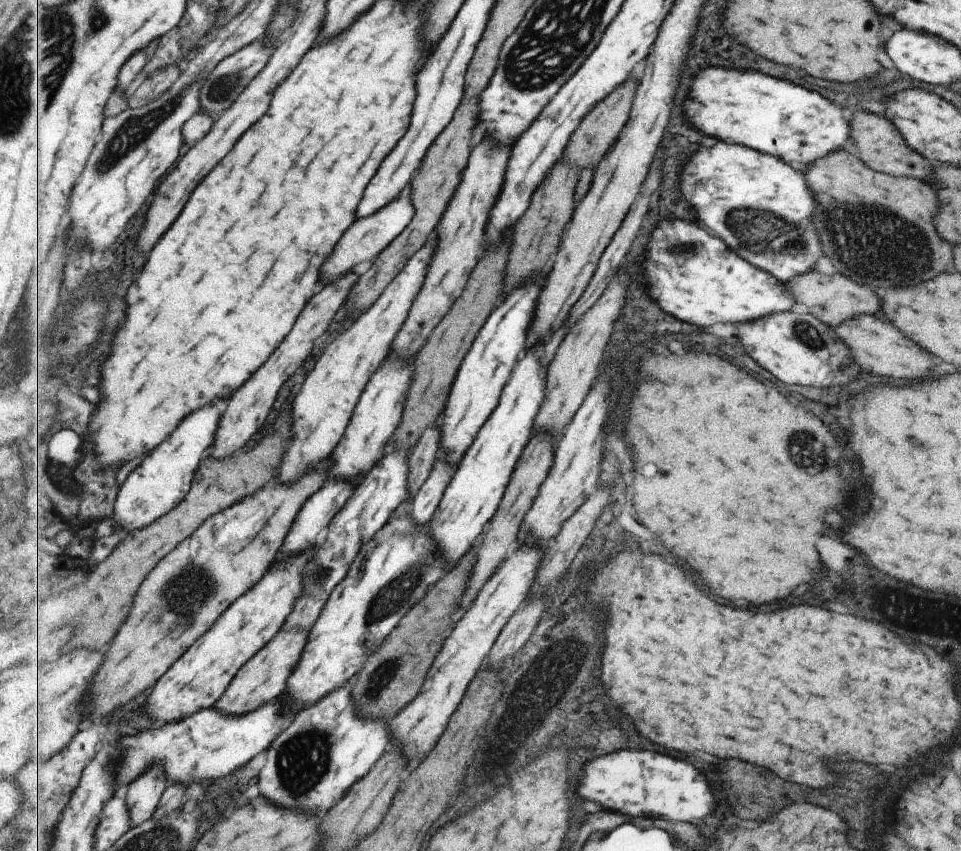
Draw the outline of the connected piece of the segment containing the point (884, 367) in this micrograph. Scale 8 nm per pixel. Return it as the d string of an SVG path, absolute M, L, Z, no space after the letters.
M858 314L851 317L850 320L840 322L839 325L833 327L836 338L838 338L853 354L854 361L860 369L865 372L873 372L877 376L885 376L885 378L921 378L927 374L927 370L931 368L931 362L927 358L927 354L913 344L911 340L903 338L903 334L899 334L899 330L895 330L893 325L881 318L879 315Z

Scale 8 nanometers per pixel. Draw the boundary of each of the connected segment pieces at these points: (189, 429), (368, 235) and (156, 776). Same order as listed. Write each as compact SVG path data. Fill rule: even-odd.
M217 406L201 408L199 412L191 414L177 430L171 434L171 438L159 446L159 450L151 452L139 468L135 468L121 485L116 507L114 510L114 532L127 535L148 527L174 508L177 508L190 494L193 488L193 480L197 474L197 468L203 460L211 456L211 446L215 432L219 428L219 412Z
M407 188L399 200L395 200L377 211L375 216L367 216L355 222L355 226L351 226L351 230L347 230L347 234L343 236L343 242L339 244L339 250L335 250L335 254L331 254L331 258L327 258L327 266L323 266L323 278L333 282L335 279L341 279L353 270L363 264L363 262L371 262L375 260L398 236L401 234L415 216L415 206L411 200L411 188Z
M153 765L128 786L125 799L133 822L131 829L154 818L163 793L171 786L166 776L161 765Z

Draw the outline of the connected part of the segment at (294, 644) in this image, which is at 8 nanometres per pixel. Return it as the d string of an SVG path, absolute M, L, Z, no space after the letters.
M288 629L281 631L266 644L241 670L229 685L226 693L214 704L224 715L240 717L277 701L286 692L290 676L294 673L309 640L309 631Z

